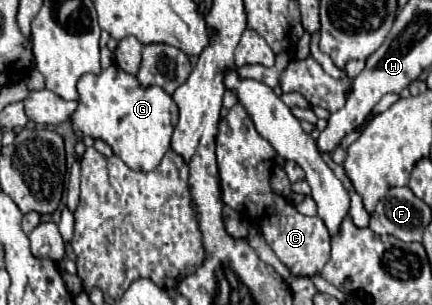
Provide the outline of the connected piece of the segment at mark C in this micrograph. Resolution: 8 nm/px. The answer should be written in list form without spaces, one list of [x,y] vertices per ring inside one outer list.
[[[242,104],[230,108],[228,116],[220,122],[216,136],[216,158],[222,178],[222,200],[242,216],[253,218],[262,230],[263,238],[280,262],[298,276],[314,276],[330,260],[330,232],[318,216],[302,216],[293,204],[279,194],[272,192],[270,174],[276,158],[276,150],[264,140]]]

